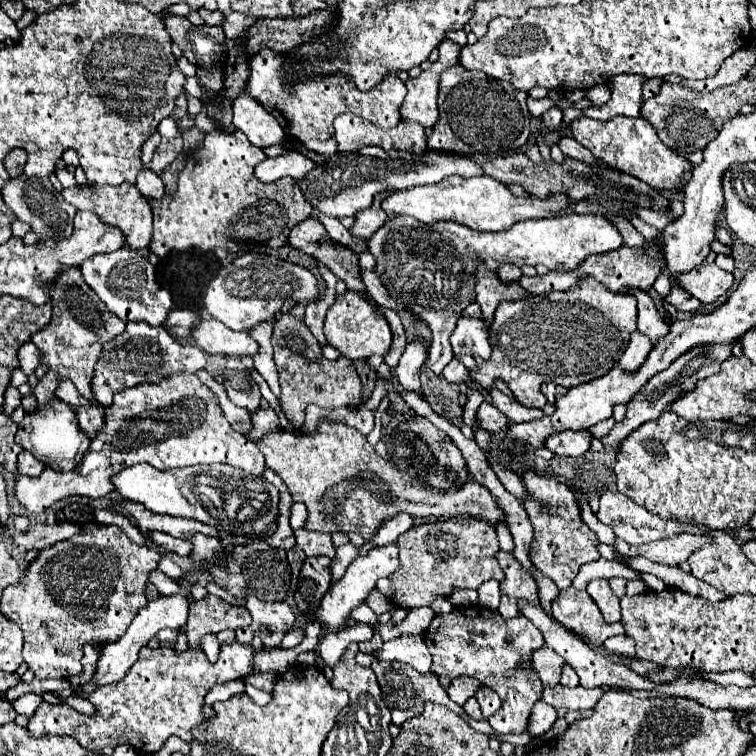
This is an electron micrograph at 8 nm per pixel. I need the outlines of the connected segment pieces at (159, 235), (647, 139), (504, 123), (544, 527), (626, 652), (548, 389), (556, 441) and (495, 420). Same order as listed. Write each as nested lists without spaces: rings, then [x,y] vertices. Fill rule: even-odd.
[[[208,132],[202,148],[194,150],[188,156],[186,168],[180,172],[178,192],[174,196],[164,194],[162,200],[150,200],[154,212],[154,236],[148,248],[158,256],[166,256],[168,250],[180,252],[186,248],[212,250],[220,246],[230,254],[246,254],[258,250],[260,246],[284,246],[288,242],[286,236],[290,234],[290,228],[294,228],[312,214],[312,204],[302,196],[302,188],[298,188],[298,182],[290,176],[284,176],[282,180],[272,184],[262,184],[254,176],[254,168],[266,158],[268,156],[264,154],[264,150],[250,144],[244,132]]]
[[[584,116],[580,120],[574,120],[570,128],[572,128],[572,138],[580,142],[584,148],[588,148],[596,160],[606,162],[610,168],[628,172],[652,188],[666,190],[666,192],[680,192],[684,172],[692,170],[692,162],[686,156],[670,150],[658,138],[652,124],[642,116],[638,118],[616,116],[614,120],[606,120],[606,122]]]
[[[460,62],[452,68],[446,68],[444,80],[440,86],[440,102],[444,108],[440,108],[440,118],[432,128],[432,134],[428,138],[428,146],[436,150],[454,150],[464,154],[484,154],[484,156],[506,156],[520,152],[528,140],[530,140],[530,112],[526,108],[526,92],[512,88],[508,82],[494,80],[486,76],[484,72],[474,72],[460,68]]]
[[[528,470],[522,474],[522,482],[530,492],[530,500],[524,502],[528,518],[534,526],[534,540],[530,550],[532,564],[548,578],[556,582],[560,590],[566,590],[572,580],[576,578],[582,564],[598,560],[600,554],[596,550],[596,536],[588,530],[588,526],[580,518],[578,502],[574,494],[558,480],[548,476],[538,476],[536,472]]]
[[[612,636],[604,642],[604,648],[610,652],[616,652],[620,656],[634,656],[634,640],[630,640],[630,636]]]
[[[542,384],[542,394],[546,396],[546,400],[552,404],[554,402],[554,398],[558,396],[558,394],[566,394],[568,392],[568,388],[564,388],[564,386],[556,386],[556,384]]]
[[[566,430],[550,436],[550,440],[546,440],[546,448],[558,456],[582,456],[590,450],[592,438],[594,436],[588,430]]]
[[[484,400],[476,412],[476,420],[480,422],[482,428],[486,428],[488,432],[496,434],[500,430],[504,430],[508,426],[508,418],[504,412],[500,412],[492,402]]]

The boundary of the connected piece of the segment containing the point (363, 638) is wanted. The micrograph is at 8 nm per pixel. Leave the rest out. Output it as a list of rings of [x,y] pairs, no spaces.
[[[358,624],[356,628],[346,628],[338,633],[327,633],[320,636],[317,650],[327,666],[333,668],[340,660],[344,650],[351,642],[363,643],[372,640],[372,628],[366,624]]]

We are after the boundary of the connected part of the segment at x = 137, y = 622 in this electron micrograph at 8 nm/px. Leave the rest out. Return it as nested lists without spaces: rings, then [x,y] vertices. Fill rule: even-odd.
[[[180,588],[180,592],[174,594],[174,596],[160,596],[158,600],[148,602],[148,606],[140,608],[138,616],[132,620],[130,628],[126,630],[126,634],[122,638],[118,638],[112,644],[104,644],[102,646],[102,656],[98,658],[98,668],[96,668],[92,680],[80,686],[82,692],[88,696],[88,692],[92,692],[100,684],[110,684],[110,682],[122,680],[126,676],[126,672],[130,670],[130,666],[138,660],[140,648],[146,646],[148,640],[152,640],[158,630],[168,628],[168,626],[178,630],[178,628],[182,628],[186,624],[186,618],[188,618],[188,588]]]

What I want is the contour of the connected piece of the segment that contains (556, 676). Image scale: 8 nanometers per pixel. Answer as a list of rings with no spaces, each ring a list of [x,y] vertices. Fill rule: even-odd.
[[[544,646],[534,652],[532,668],[534,668],[534,672],[538,672],[544,688],[554,688],[556,684],[560,684],[562,666],[564,666],[564,660],[552,648]]]

